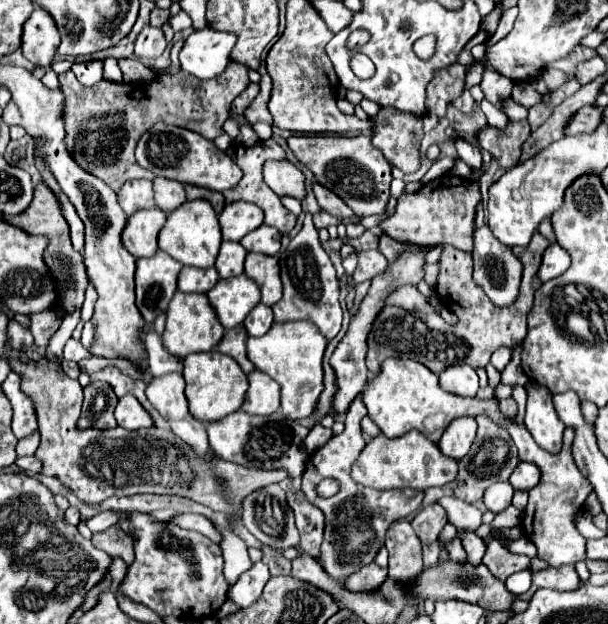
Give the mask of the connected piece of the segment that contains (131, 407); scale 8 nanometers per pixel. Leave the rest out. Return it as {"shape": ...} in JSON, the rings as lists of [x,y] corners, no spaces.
{"shape":[[[122,397],[116,405],[116,421],[120,427],[128,429],[128,431],[134,431],[134,429],[142,429],[142,427],[152,427],[152,417],[148,415],[148,411],[138,403],[136,397]]]}

